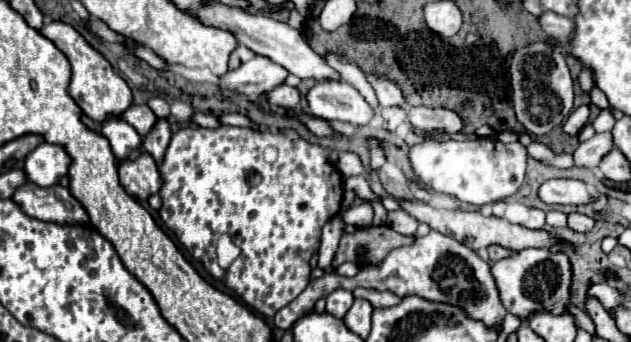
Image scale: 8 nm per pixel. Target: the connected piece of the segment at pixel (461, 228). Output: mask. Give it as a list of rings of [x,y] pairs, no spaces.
[[[398,198],[398,204],[404,212],[412,214],[418,222],[426,222],[432,230],[438,230],[442,234],[448,234],[452,238],[456,238],[458,242],[462,242],[464,246],[472,248],[472,250],[484,250],[490,244],[500,244],[512,250],[522,250],[522,248],[530,248],[530,246],[538,246],[538,248],[552,248],[556,244],[556,240],[544,232],[544,230],[528,230],[516,224],[510,224],[504,218],[498,216],[482,216],[480,212],[466,212],[466,210],[442,210],[442,208],[434,208],[426,202],[420,200],[406,200],[406,198]]]

